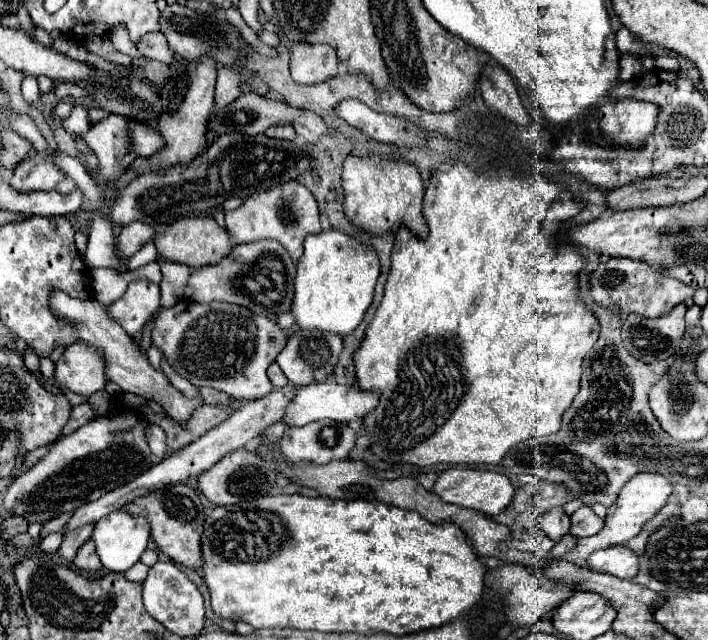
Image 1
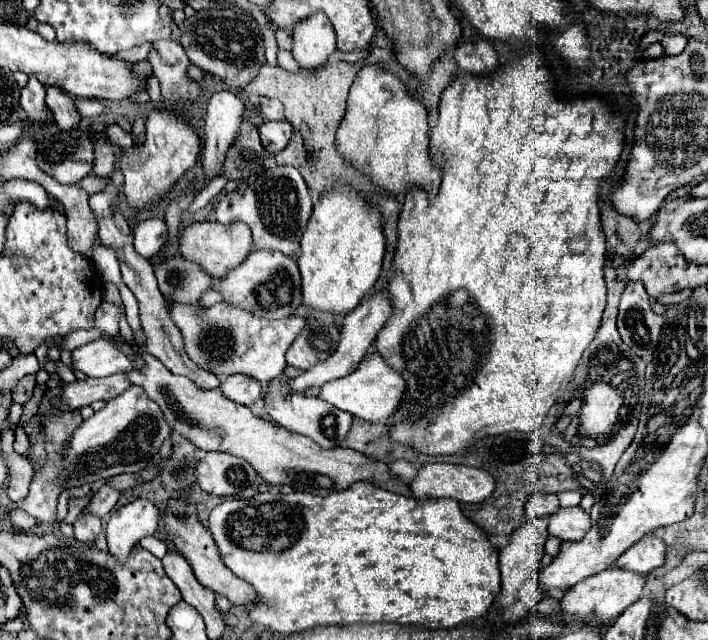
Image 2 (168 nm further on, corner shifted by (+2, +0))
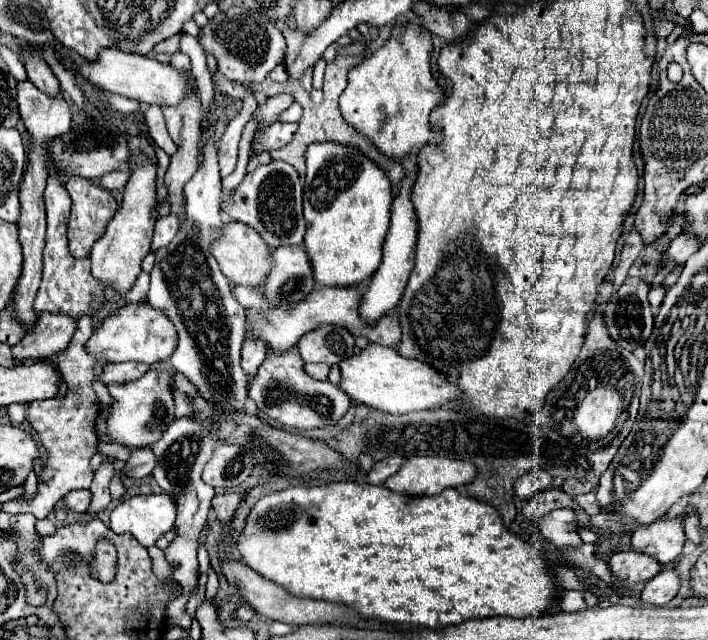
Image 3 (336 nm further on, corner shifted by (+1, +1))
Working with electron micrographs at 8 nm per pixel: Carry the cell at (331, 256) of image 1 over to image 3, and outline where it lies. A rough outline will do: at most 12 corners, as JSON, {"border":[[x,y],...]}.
{"border":[[307,147],[317,287],[377,271],[391,183],[359,151]]}

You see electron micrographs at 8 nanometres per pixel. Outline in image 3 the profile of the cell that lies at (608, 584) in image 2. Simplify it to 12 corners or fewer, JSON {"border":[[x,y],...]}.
{"border":[[639,551],[609,561],[617,591],[651,581],[661,565]]}

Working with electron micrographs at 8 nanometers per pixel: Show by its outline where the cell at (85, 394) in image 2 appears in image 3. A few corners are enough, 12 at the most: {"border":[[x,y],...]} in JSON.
{"border":[[133,363],[105,365],[99,379],[129,383],[139,379],[149,365]]}

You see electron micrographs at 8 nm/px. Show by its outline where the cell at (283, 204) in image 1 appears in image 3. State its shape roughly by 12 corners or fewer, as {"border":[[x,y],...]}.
{"border":[[289,163],[245,175],[221,211],[271,249],[303,243],[303,185]]}

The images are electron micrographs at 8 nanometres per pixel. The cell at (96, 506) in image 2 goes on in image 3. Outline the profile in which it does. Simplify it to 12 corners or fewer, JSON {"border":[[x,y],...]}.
{"border":[[151,449],[131,451],[123,477],[131,481],[151,475],[155,455]]}

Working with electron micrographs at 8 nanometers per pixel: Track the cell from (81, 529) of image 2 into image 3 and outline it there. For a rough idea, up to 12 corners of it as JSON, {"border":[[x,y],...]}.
{"border":[[111,461],[99,467],[89,491],[89,515],[111,503],[109,481],[113,479]]}

